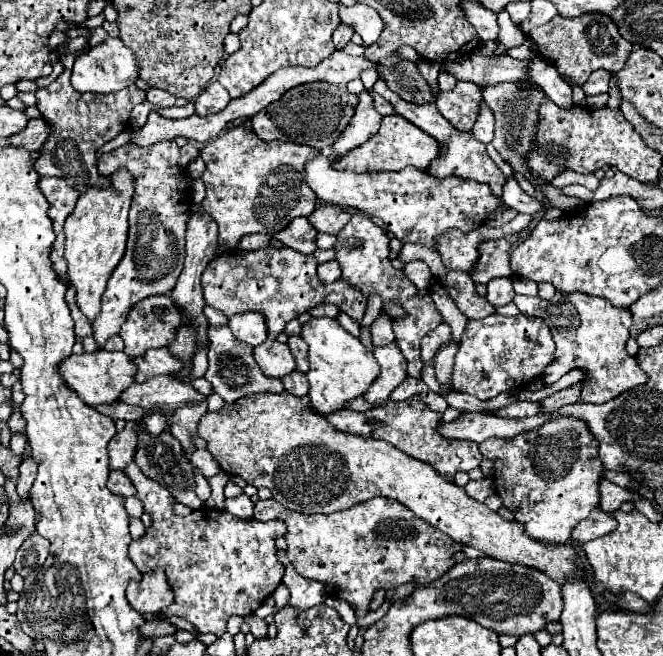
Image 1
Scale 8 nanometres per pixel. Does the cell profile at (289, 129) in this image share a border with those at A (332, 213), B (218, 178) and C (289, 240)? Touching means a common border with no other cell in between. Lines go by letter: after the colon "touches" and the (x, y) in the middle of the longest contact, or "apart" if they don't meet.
A: apart
B: touches (285, 141)
C: apart

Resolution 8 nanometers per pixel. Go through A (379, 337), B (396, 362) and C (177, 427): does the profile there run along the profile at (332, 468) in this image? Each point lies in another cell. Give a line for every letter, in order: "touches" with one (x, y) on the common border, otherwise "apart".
A: apart
B: apart
C: touches (199, 421)

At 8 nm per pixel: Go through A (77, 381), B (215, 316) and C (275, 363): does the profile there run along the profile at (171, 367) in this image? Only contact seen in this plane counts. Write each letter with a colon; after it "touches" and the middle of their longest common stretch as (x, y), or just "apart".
A: touches (135, 366)
B: apart
C: apart

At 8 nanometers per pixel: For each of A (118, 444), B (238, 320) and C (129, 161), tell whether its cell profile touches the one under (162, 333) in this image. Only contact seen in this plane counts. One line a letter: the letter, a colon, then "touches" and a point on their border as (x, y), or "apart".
A: apart
B: apart
C: touches (136, 303)

